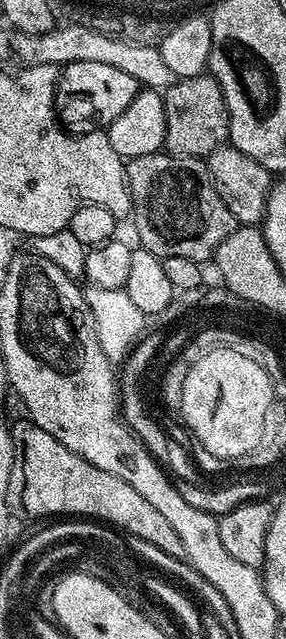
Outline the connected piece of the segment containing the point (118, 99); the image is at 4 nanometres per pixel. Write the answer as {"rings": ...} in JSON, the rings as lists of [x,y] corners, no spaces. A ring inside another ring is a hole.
{"rings":[[[83,60],[82,62],[69,62],[60,67],[57,75],[57,93],[53,96],[53,105],[57,112],[57,121],[70,134],[90,134],[93,130],[107,128],[115,120],[115,116],[122,114],[127,104],[135,100],[139,89],[139,83],[127,72],[119,72],[119,68],[111,68],[111,64],[99,64],[95,60]]]}

